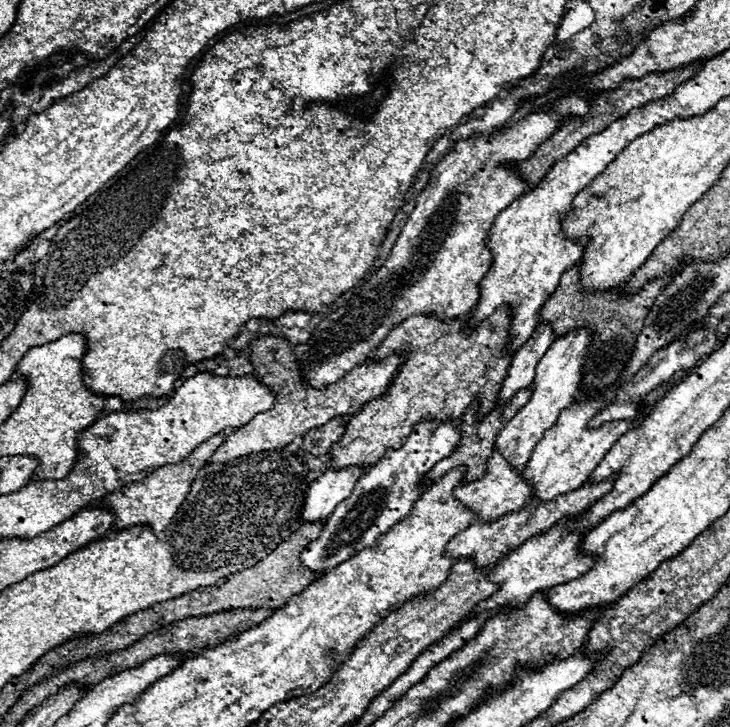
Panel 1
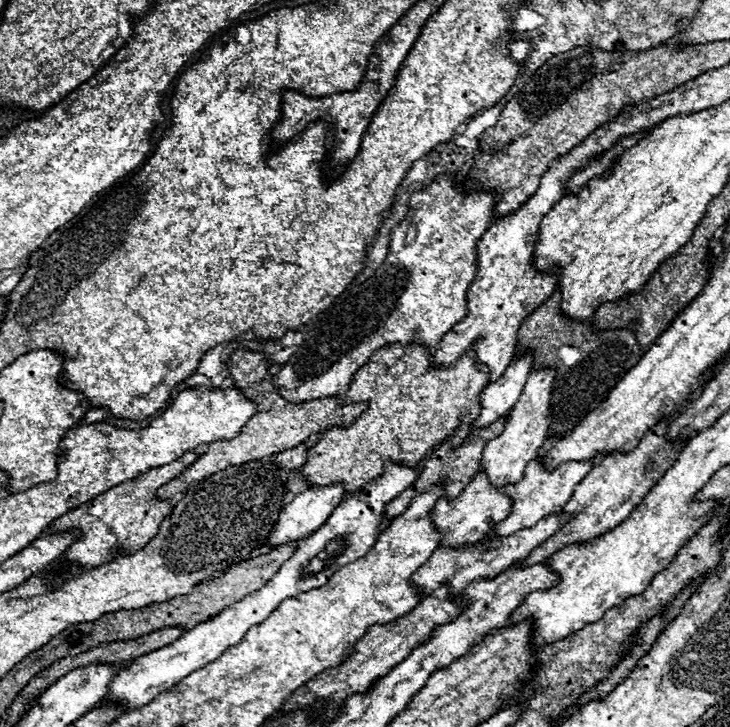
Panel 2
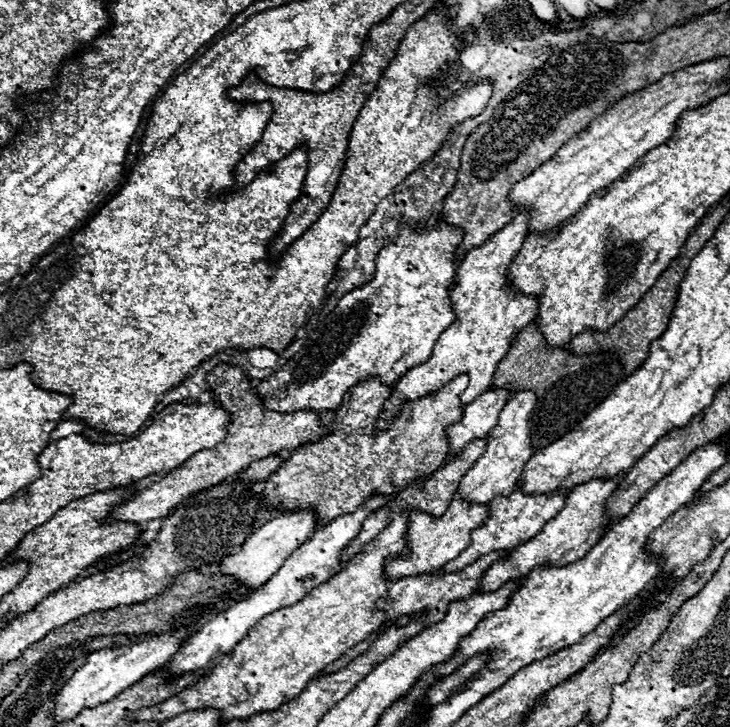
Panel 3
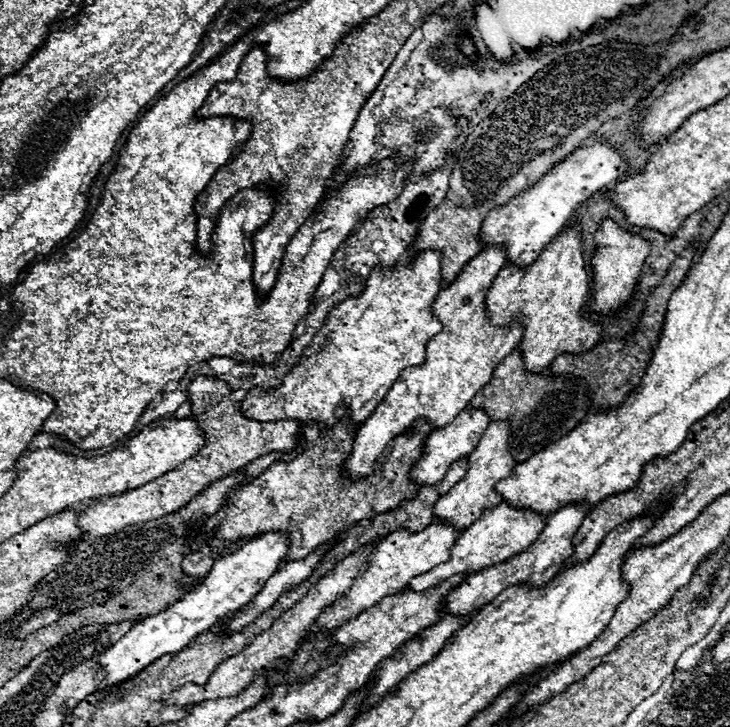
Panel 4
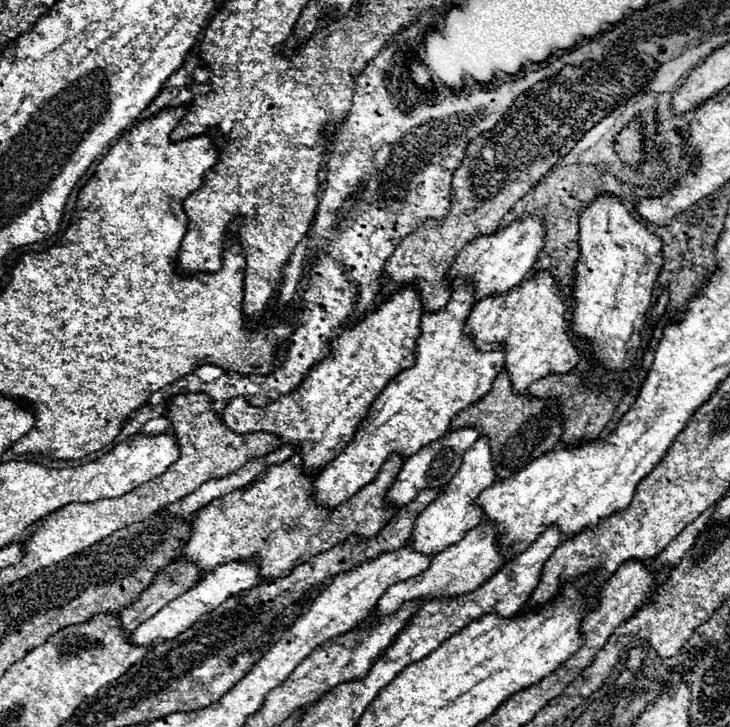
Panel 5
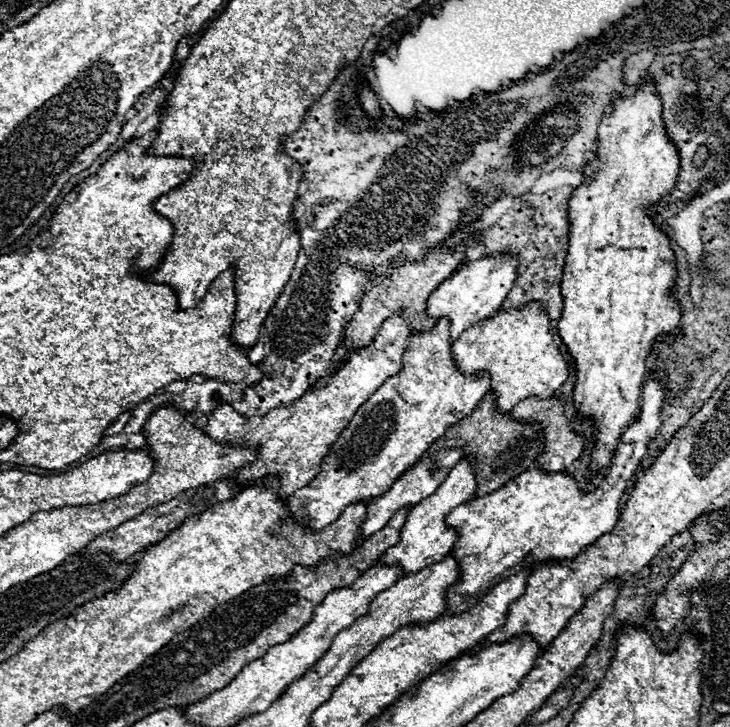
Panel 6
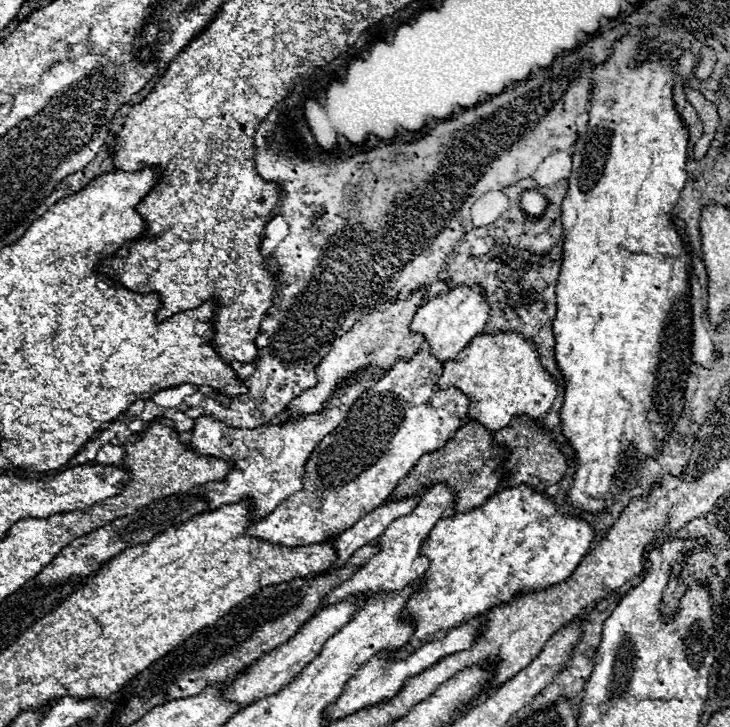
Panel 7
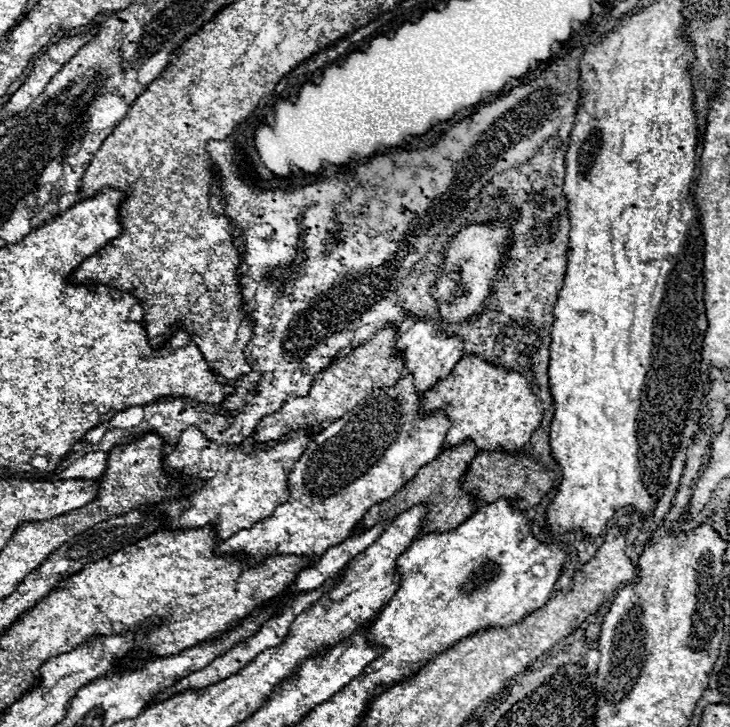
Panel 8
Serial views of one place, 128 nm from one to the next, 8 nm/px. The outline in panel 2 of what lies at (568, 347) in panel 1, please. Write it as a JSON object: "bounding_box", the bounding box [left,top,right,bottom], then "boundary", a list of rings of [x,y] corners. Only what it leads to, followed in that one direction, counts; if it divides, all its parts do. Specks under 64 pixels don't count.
{"bounding_box":[480,370,554,486],"boundary":[[[540,370],[528,376],[528,382],[516,402],[516,406],[510,410],[508,422],[502,430],[502,434],[494,440],[490,440],[482,452],[482,462],[480,462],[480,472],[486,472],[488,482],[492,486],[506,486],[506,484],[516,484],[524,468],[528,466],[530,460],[536,458],[540,446],[548,438],[548,416],[550,416],[550,406],[552,406],[552,378],[554,370]]]}

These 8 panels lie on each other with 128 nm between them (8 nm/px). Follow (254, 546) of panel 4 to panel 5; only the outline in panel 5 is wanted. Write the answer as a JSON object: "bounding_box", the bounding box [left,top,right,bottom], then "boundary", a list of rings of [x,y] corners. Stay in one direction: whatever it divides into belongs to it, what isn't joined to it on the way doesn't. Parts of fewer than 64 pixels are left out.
{"bounding_box":[132,562,262,644],"boundary":[[[254,562],[220,564],[220,566],[216,566],[216,570],[212,570],[212,574],[206,574],[194,588],[190,588],[184,594],[180,594],[178,598],[174,598],[172,602],[168,602],[160,612],[156,612],[152,618],[148,618],[146,622],[142,622],[132,632],[132,642],[134,644],[148,644],[152,640],[160,640],[160,642],[172,640],[180,632],[188,630],[202,614],[212,612],[216,606],[220,606],[232,594],[238,594],[242,590],[250,590],[252,586],[258,586],[260,582],[262,582],[262,578],[256,576],[256,564]]]}

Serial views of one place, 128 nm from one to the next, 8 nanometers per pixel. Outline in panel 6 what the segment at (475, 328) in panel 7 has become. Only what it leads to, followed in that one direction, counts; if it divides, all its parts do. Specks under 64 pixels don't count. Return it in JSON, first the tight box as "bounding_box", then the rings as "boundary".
{"bounding_box":[426,254,516,344],"boundary":[[[496,254],[494,258],[482,258],[474,260],[450,278],[446,278],[428,298],[426,302],[426,314],[430,318],[448,318],[450,320],[450,344],[460,338],[468,326],[474,326],[476,322],[482,322],[484,318],[490,318],[496,314],[506,298],[506,294],[512,288],[512,282],[516,278],[516,258],[512,256],[500,256]]]}

